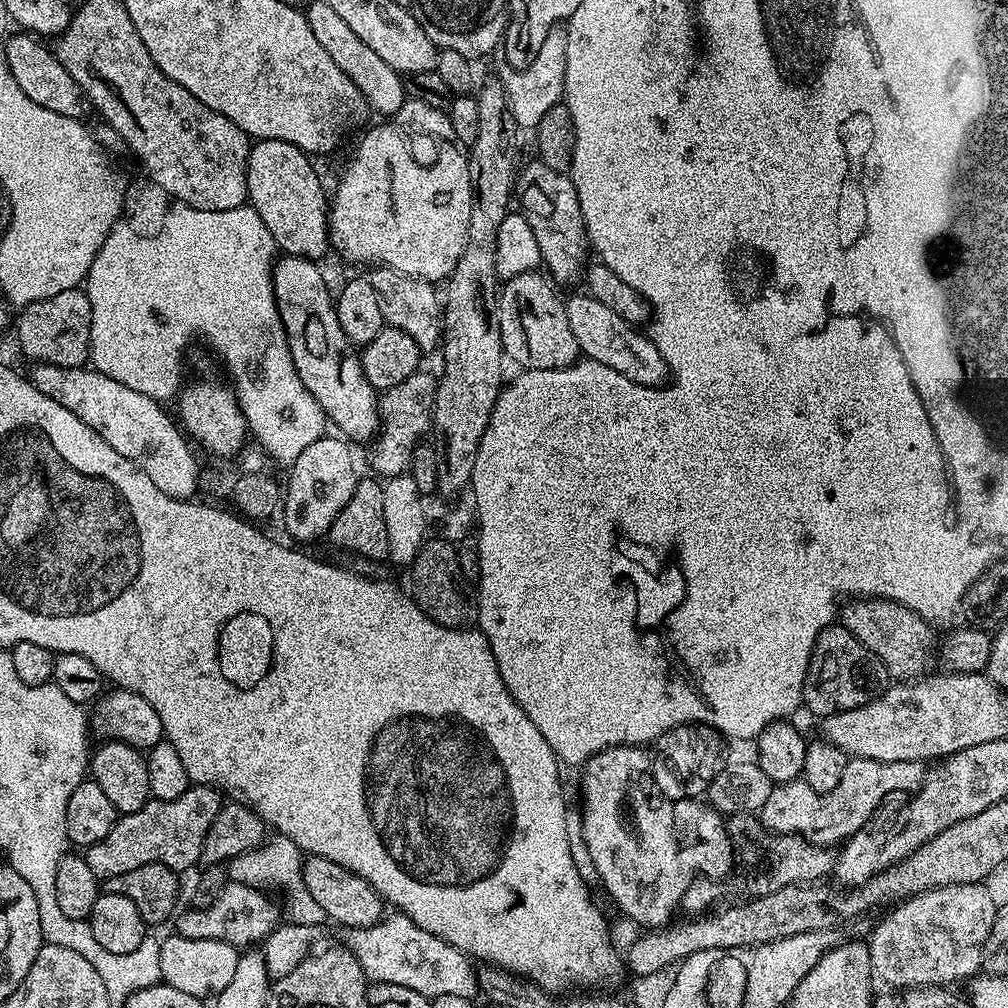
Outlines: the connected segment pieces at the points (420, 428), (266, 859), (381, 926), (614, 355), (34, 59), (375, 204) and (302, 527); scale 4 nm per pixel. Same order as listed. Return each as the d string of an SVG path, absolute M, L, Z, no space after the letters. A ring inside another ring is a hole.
M418 370L410 374L406 382L398 382L398 386L390 386L379 393L380 427L371 445L373 446L372 468L377 472L373 472L377 477L389 478L405 475L411 469L412 455L417 444L429 435L438 380L435 375L431 376L430 373L424 371Z
M276 834L267 842L262 843L260 847L248 849L227 861L227 879L234 884L259 889L263 889L264 884L273 884L274 887L281 888L284 891L285 901L283 900L283 903L286 905L287 919L291 923L301 924L302 926L323 925L326 920L324 911L322 906L318 906L318 902L314 902L314 898L308 887L305 886L303 875L298 871L298 868L296 872L296 856L298 857L298 852L292 841ZM286 903L288 903L288 908Z
M403 914L392 915L396 916L389 915L387 918L381 918L377 924L365 928L347 929L346 947L358 958L365 977L381 984L410 986L410 990L418 990L418 994L429 998L438 994L459 994L462 998L472 1000L474 994L478 992L478 972L476 968L472 969L473 961L454 946L442 942L442 938L422 930L422 926L418 926L410 917Z
M581 292L572 297L567 297L565 301L567 317L570 318L570 328L574 333L576 344L581 353L588 356L595 364L608 366L611 370L616 370L622 374L625 381L636 382L640 387L661 387L667 383L669 377L668 363L664 358L661 347L649 335L638 333L639 329L614 313L614 310L607 309L602 302L598 302L593 296Z
M23 30L17 33L17 36L9 35L3 41L5 44L2 59L6 62L6 66L10 66L10 74L14 74L14 82L18 82L22 94L26 94L30 102L38 102L38 106L46 106L46 110L54 110L54 114L80 120L84 108L86 109L86 97L78 82L70 78L62 62L58 62L55 51L49 45L48 48L44 45L47 43L41 42L35 35Z
M380 123L384 124L370 129L361 138L352 156L352 165L345 170L336 188L336 197L331 197L328 213L331 247L367 266L393 268L421 282L447 281L458 258L462 258L470 230L473 195L467 155L459 147L444 146L436 161L427 168L412 157L411 150L404 145L405 137L391 123Z
M323 436L311 443L301 447L299 456L289 467L290 478L286 480L286 489L282 502L282 517L284 516L284 526L287 532L296 540L304 542L314 538L321 538L327 533L334 518L341 512L342 506L346 504L353 496L354 486L360 479L359 473L356 473L351 445L341 437Z

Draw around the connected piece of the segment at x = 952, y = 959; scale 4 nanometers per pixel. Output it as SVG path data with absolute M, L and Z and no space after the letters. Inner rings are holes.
M984 882L976 884L960 884L947 885L945 888L932 888L926 892L920 892L916 896L910 896L907 900L895 905L889 911L888 917L877 926L872 932L872 940L867 941L868 949L870 950L870 962L872 963L872 971L877 977L880 976L888 984L893 984L893 989L904 988L903 990L915 990L918 988L942 988L945 986L952 986L955 980L967 981L969 978L975 977L981 971L984 963L984 947L990 938L990 930L994 926L994 918L998 907L994 899L990 898L990 892Z

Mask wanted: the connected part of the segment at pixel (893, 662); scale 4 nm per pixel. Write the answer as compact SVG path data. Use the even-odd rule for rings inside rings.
M856 598L849 604L852 605L842 612L844 627L849 628L854 638L858 638L862 646L869 648L883 662L885 673L893 681L911 682L931 669L928 667L932 664L932 651L936 648L936 632L929 621L911 612L905 604L893 600Z

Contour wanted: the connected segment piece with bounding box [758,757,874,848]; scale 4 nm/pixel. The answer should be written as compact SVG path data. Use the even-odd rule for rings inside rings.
M853 757L839 778L838 786L828 792L816 792L803 778L797 778L789 783L773 785L770 797L766 800L758 816L762 818L763 824L768 828L767 831L777 835L801 835L813 845L820 847L831 847L847 841L856 832L861 831L874 814L870 810L870 800L874 796L864 794L864 759Z

